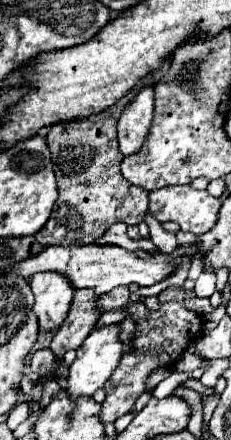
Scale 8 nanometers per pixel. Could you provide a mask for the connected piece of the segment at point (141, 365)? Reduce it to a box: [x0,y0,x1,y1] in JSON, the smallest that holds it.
[97,286,203,424]

